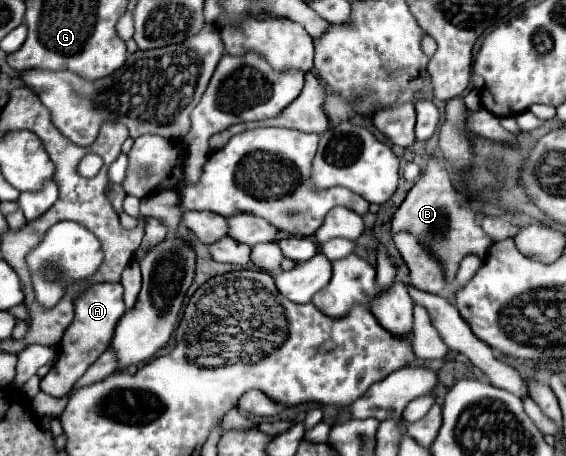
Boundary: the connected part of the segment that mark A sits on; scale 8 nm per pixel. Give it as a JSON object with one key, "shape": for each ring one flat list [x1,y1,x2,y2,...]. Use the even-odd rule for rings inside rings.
{"shape":[[98,283,86,289,76,299,76,317,70,323,70,327,64,331,64,337,60,341,60,361,54,365,54,369,42,377,40,389,52,397,66,397,74,383,86,373,86,369,110,347,110,341,114,337,116,323,124,315,126,307,122,301,122,285,120,283]]}

